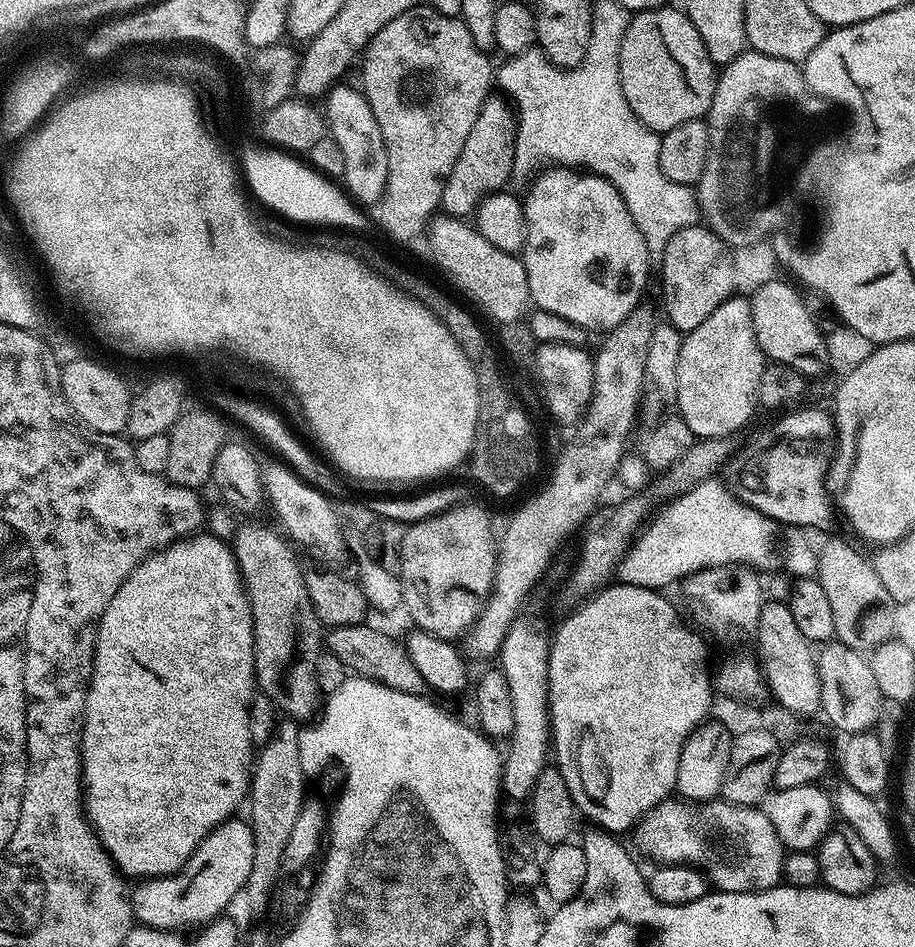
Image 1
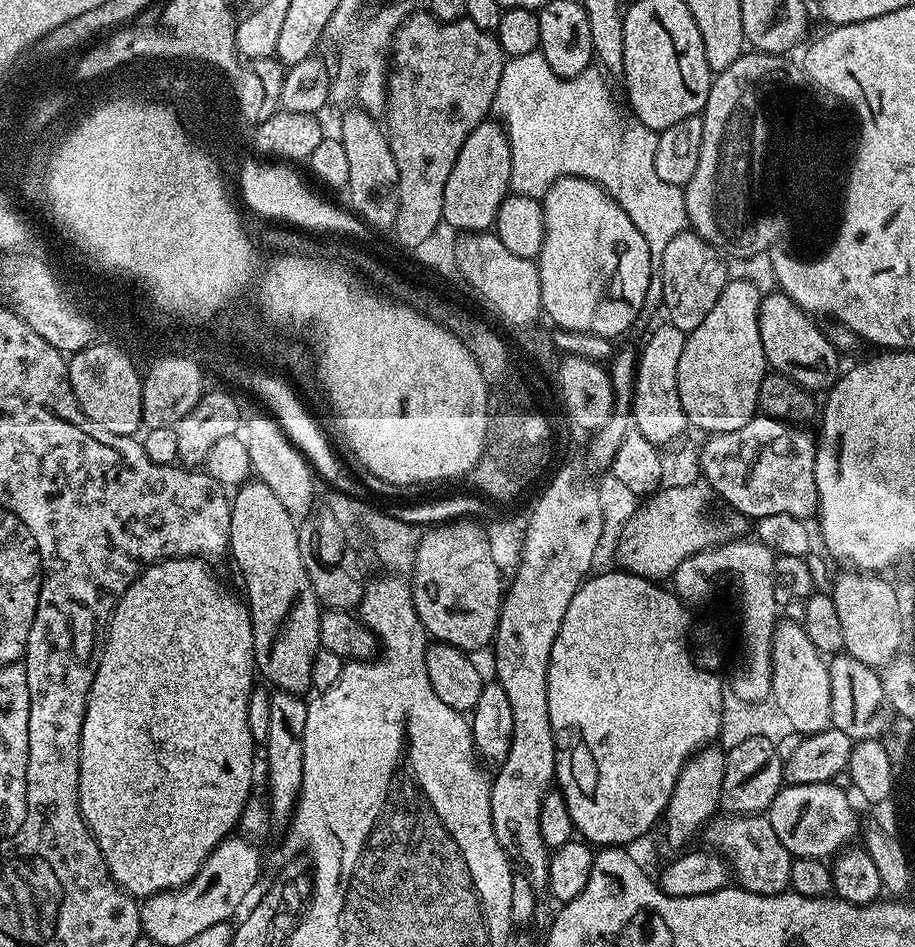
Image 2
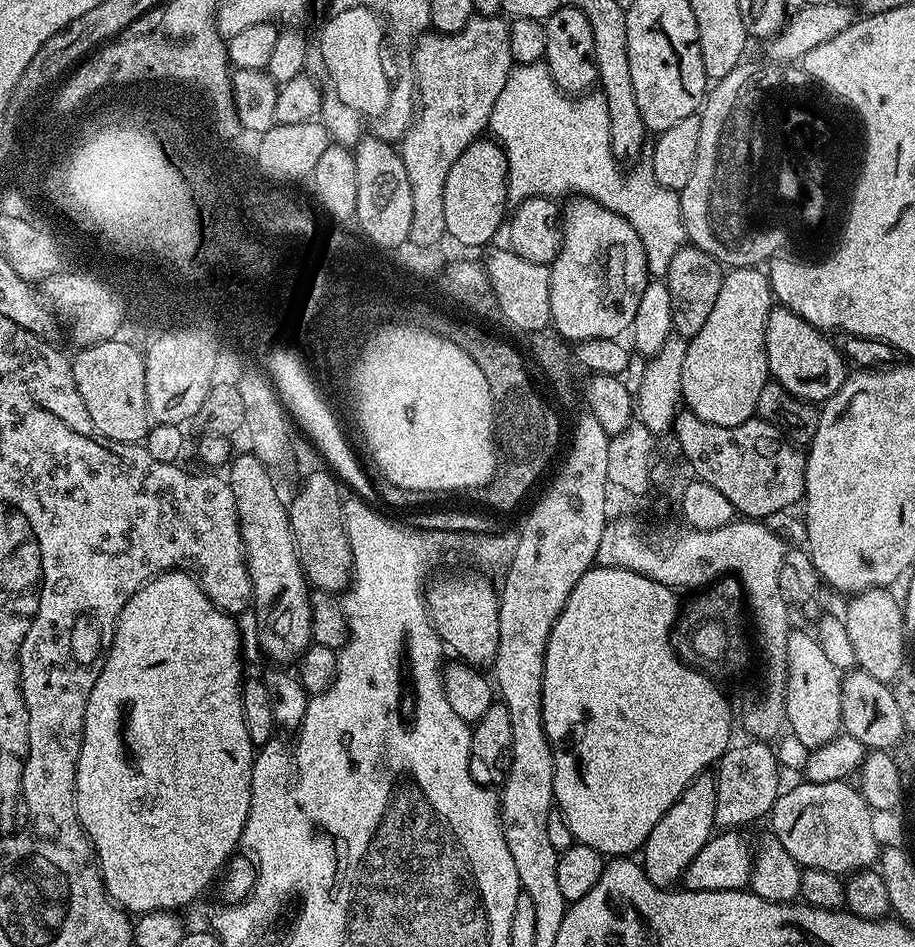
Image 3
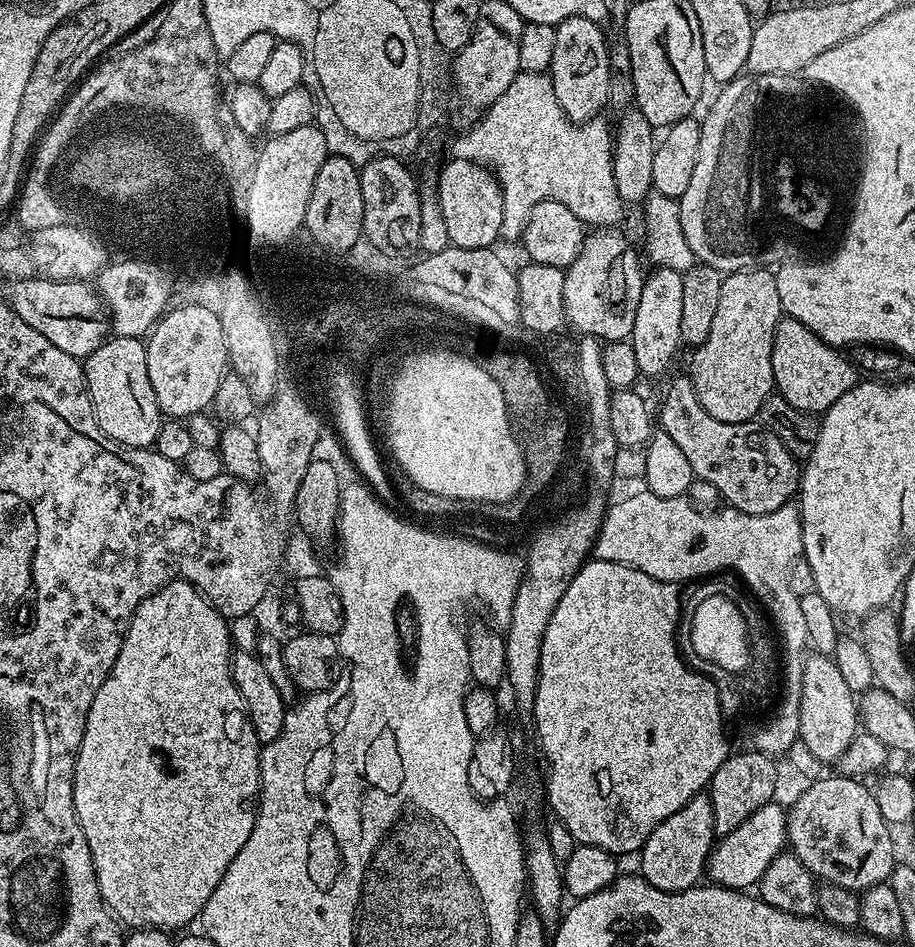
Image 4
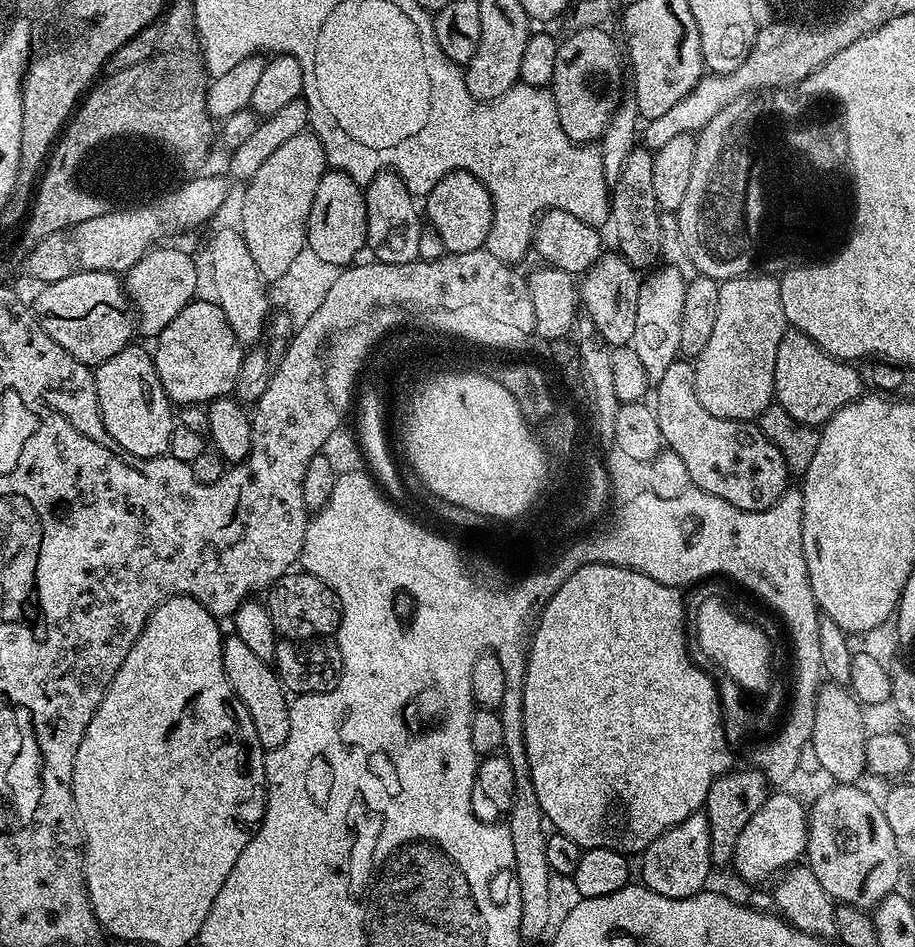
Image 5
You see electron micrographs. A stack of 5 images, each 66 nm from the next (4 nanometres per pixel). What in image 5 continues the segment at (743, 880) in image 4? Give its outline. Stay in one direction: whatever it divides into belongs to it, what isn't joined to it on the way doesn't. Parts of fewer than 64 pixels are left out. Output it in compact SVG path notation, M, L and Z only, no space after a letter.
M784 790L773 791L768 800L762 802L758 814L754 814L754 818L742 826L742 834L738 834L736 839L731 867L736 868L737 874L748 884L771 881L781 870L795 865L799 856L801 859L805 855L808 846L808 813L805 805L800 805L798 797L780 791Z

